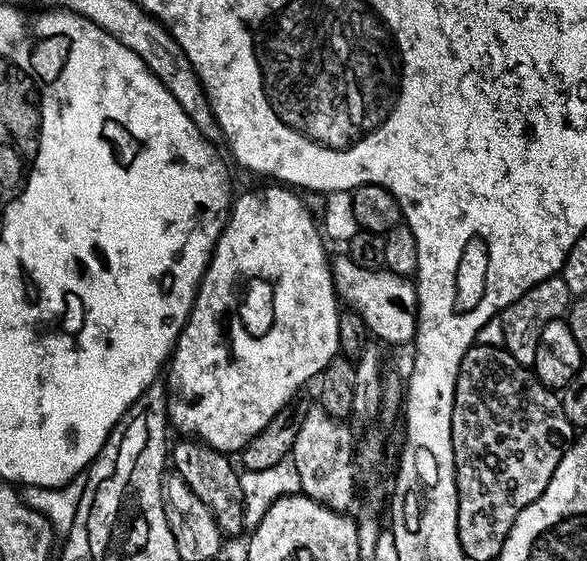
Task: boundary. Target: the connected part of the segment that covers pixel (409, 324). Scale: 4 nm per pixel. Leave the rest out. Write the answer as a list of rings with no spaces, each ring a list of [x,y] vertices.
[[[348,255],[334,256],[331,261],[333,286],[348,308],[355,310],[367,323],[370,334],[378,342],[401,345],[417,335],[417,286],[410,278],[395,275],[387,268],[360,269]]]

